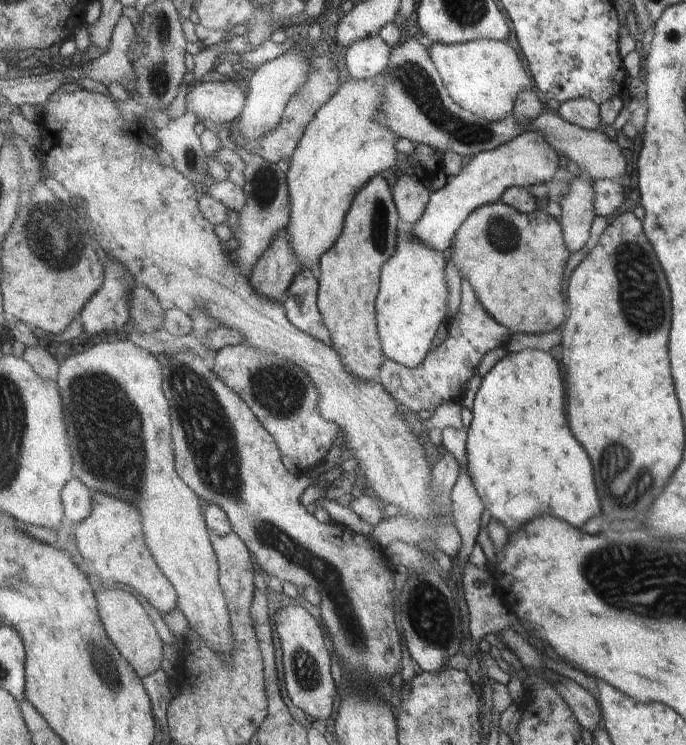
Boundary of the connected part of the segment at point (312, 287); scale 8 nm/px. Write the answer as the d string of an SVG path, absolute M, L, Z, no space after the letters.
M302 267L287 290L283 304L291 324L333 348L331 333L325 326L318 307L319 289L320 282L309 267Z

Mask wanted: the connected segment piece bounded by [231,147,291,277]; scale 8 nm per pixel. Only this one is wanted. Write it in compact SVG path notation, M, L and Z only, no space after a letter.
M241 147L241 152L237 152L240 158L245 160L245 194L247 194L247 204L245 208L238 213L239 220L237 228L232 228L232 238L239 243L236 250L231 250L231 258L238 265L239 270L249 277L253 266L271 244L277 232L291 222L291 194L287 186L287 174L279 170L277 164L267 162L265 158L253 154L251 151Z

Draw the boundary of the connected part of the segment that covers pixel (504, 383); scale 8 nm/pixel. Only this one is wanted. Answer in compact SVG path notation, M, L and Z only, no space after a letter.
M539 349L523 350L521 352L508 352L507 355L497 362L494 367L483 377L482 384L474 398L473 419L470 426L467 428L467 451L466 456L468 460L468 470L472 482L477 490L477 494L481 496L485 510L490 512L491 516L501 522L506 528L508 536L516 534L517 524L509 518L509 512L511 506L509 502L515 500L521 502L521 500L535 500L535 518L539 516L559 516L559 520L565 520L573 526L573 528L581 528L587 520L591 518L597 518L603 514L602 497L599 496L598 484L595 484L595 468L593 468L593 462L591 462L591 456L585 452L585 448L577 442L577 438L573 436L571 428L569 428L569 420L567 420L567 414L565 414L565 386L563 386L563 378L561 378L561 370L559 370L559 364L557 360L551 356L547 351Z

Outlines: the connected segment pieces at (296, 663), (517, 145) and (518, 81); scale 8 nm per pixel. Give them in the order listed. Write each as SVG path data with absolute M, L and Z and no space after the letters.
M289 605L277 610L274 616L283 652L284 681L288 696L296 708L315 720L327 721L335 710L337 688L331 676L331 655L327 652L323 632L317 620L300 605Z
M531 130L525 131L514 141L503 144L495 150L472 157L459 175L449 177L445 188L432 191L423 218L414 224L411 231L415 232L419 240L423 240L423 244L429 244L439 252L449 254L459 228L477 208L501 200L508 188L528 188L533 184L539 185L562 176L559 155L541 132Z
M479 39L454 45L434 42L430 54L451 98L484 119L500 121L511 116L519 95L531 90L531 80L521 58L506 41Z

